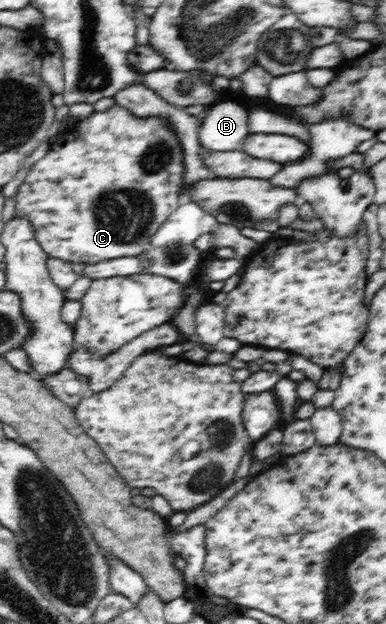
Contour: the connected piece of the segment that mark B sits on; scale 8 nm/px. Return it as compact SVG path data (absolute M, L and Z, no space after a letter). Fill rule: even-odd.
M234 100L217 102L198 126L201 146L208 151L234 151L250 133L247 109Z

